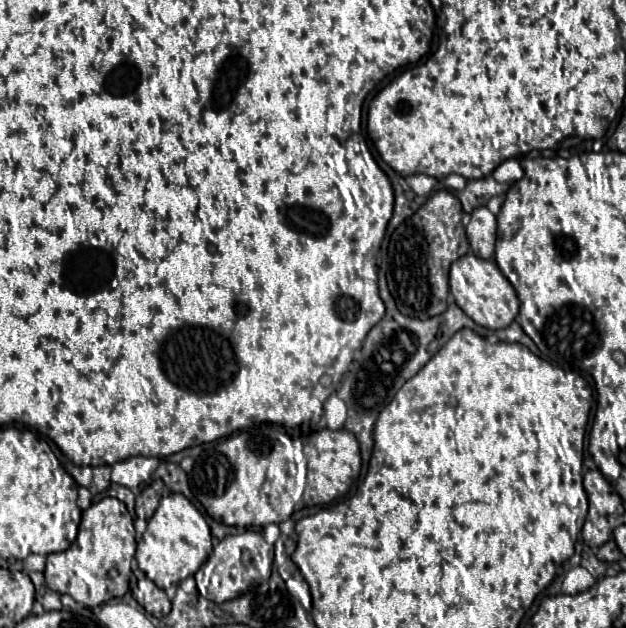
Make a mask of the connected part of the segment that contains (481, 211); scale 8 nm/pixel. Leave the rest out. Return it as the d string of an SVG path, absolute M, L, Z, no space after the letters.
M475 208L471 214L471 222L467 224L467 240L471 244L471 250L479 258L493 258L495 252L495 240L497 240L497 224L495 216L485 208Z

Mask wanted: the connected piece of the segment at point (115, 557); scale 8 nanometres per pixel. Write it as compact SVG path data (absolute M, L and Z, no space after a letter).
M103 498L91 504L79 524L75 542L63 550L47 556L45 580L47 586L57 594L69 594L79 604L95 608L109 598L123 596L129 588L129 574L137 543L134 521L123 502L117 498Z

